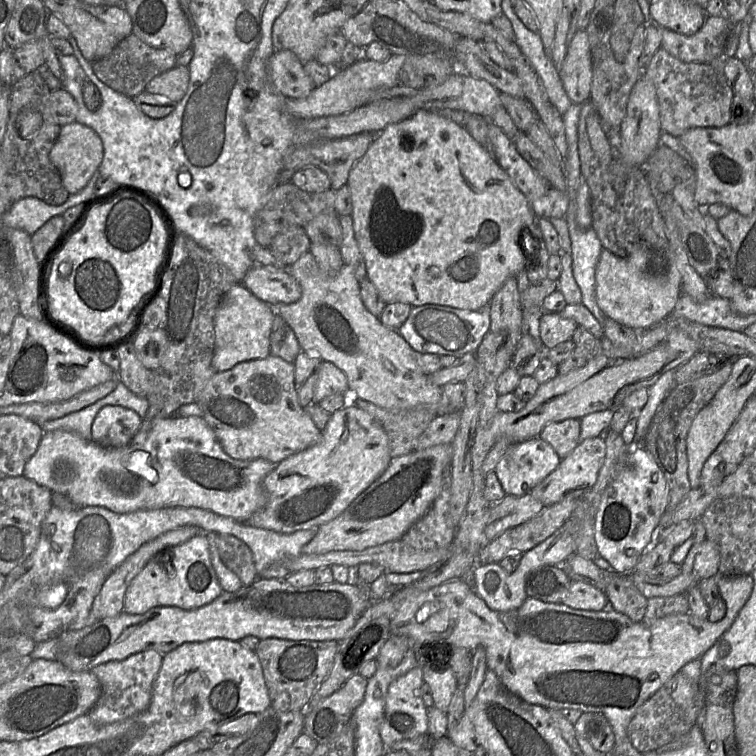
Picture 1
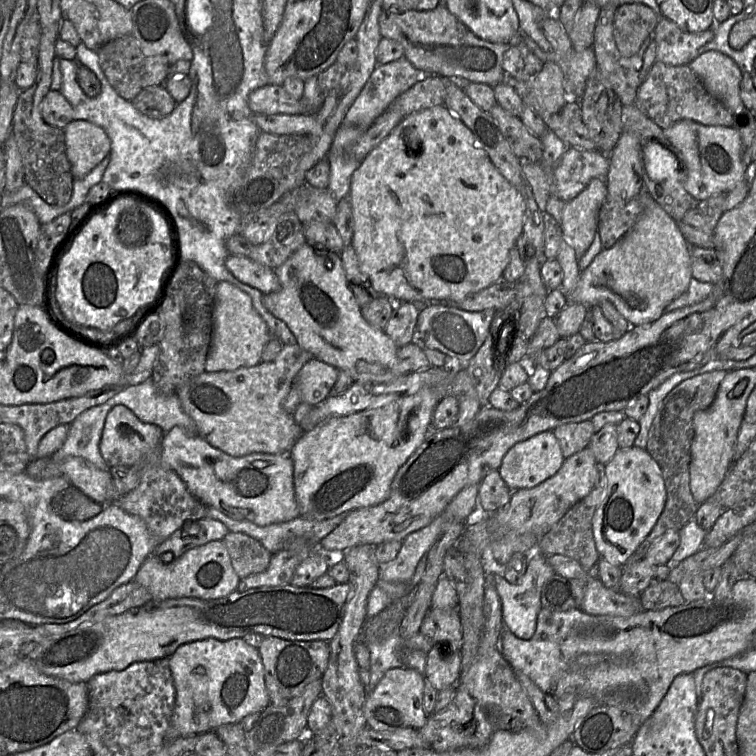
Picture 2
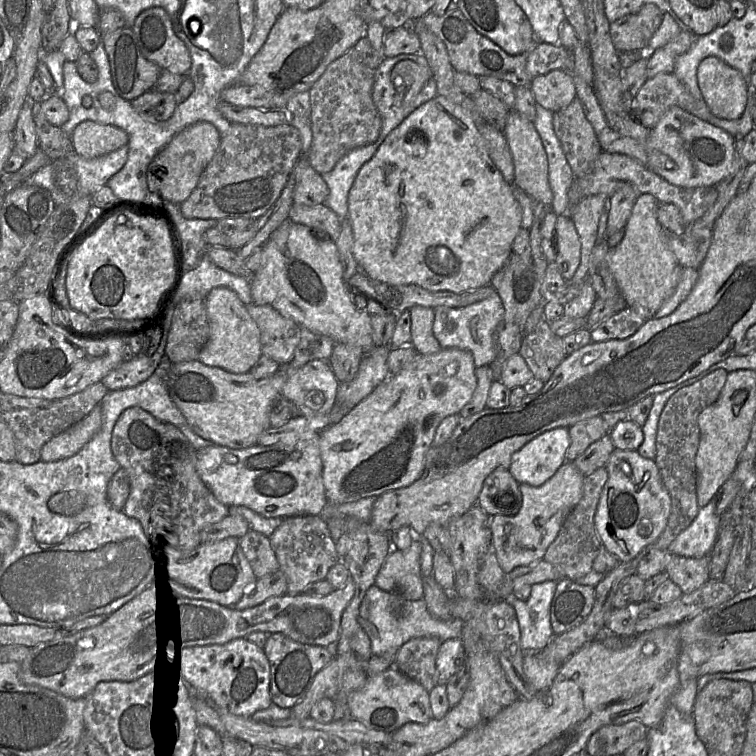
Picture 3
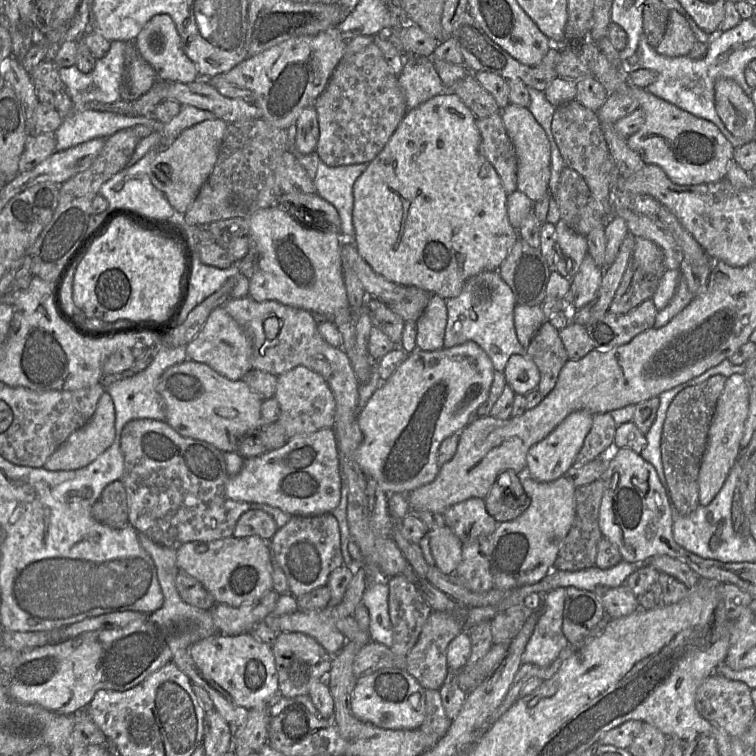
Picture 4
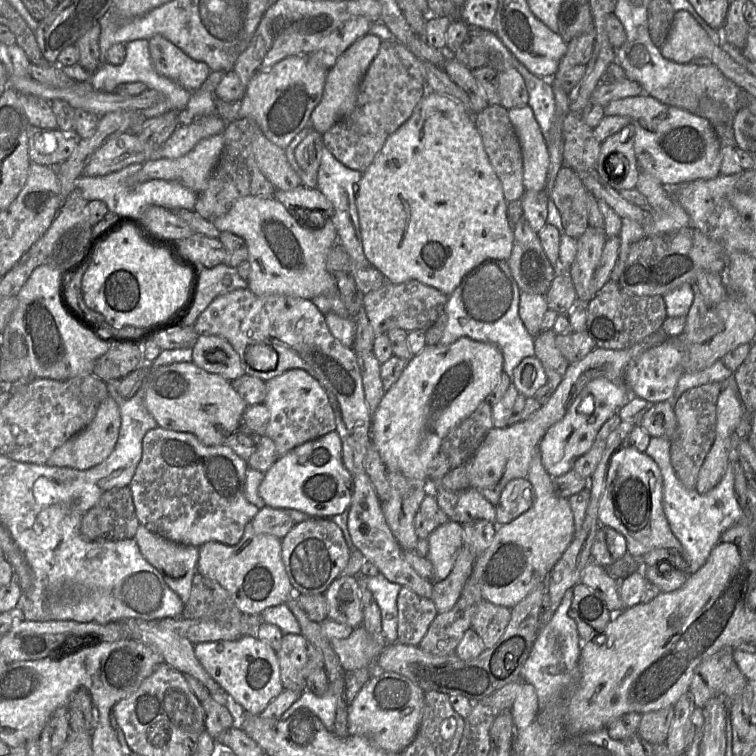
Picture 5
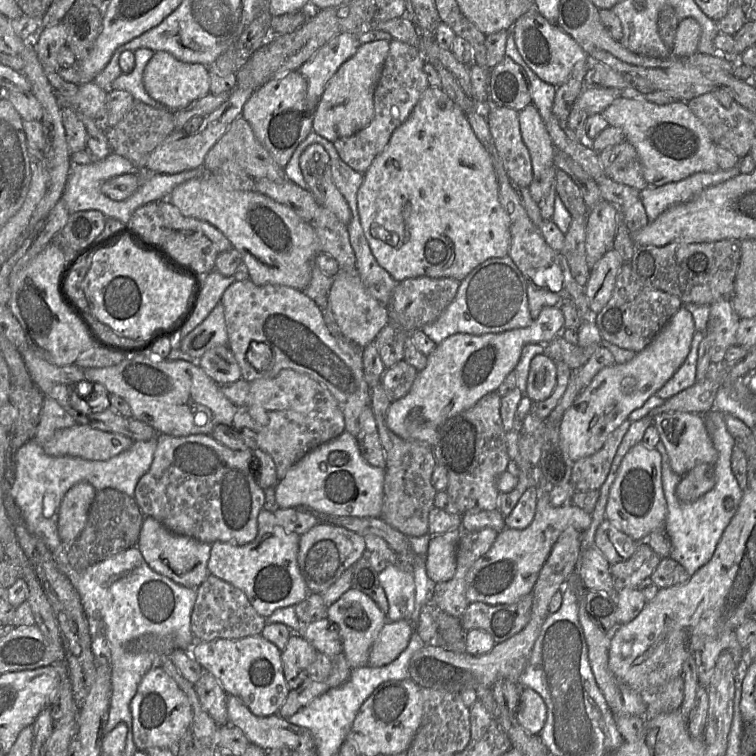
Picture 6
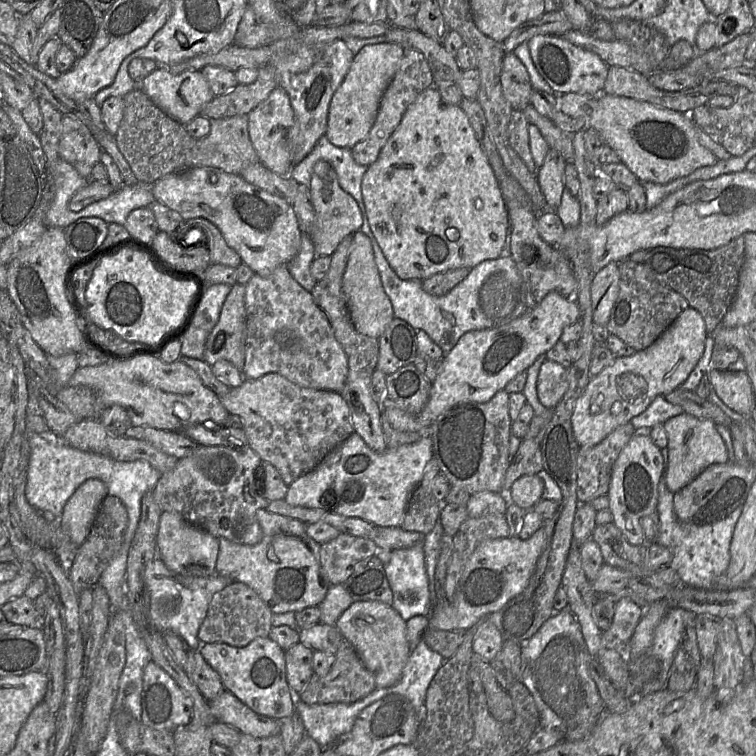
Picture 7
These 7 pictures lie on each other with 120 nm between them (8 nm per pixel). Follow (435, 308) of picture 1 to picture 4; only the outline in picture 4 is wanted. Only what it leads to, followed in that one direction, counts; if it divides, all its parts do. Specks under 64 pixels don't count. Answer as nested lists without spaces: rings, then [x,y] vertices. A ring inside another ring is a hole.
[[[486,270],[471,276],[458,296],[445,300],[447,308],[445,348],[473,341],[487,353],[494,369],[500,372],[504,372],[511,355],[526,355],[526,348],[520,344],[514,326],[515,296],[498,270]]]

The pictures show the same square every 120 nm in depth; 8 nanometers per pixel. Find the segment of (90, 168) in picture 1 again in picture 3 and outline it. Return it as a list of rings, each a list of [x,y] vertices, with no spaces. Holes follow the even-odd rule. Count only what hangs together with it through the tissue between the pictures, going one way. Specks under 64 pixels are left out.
[[[87,120],[74,129],[70,140],[75,155],[95,159],[127,145],[128,135],[118,127]]]

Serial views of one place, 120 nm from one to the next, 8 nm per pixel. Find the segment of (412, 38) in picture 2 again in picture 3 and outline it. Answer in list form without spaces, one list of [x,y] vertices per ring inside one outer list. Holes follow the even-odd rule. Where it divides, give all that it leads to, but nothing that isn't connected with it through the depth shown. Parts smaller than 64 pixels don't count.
[[[459,9],[442,16],[429,12],[422,19],[425,25],[445,44],[454,71],[477,77],[491,76],[508,81],[514,86],[529,86],[533,80],[534,77],[531,77],[526,70],[528,52],[518,55],[506,53],[492,40],[480,34]]]

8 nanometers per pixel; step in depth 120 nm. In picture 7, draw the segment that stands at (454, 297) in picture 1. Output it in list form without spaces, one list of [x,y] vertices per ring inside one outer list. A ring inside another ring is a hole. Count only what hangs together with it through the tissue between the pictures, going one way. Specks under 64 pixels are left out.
[[[435,87],[422,91],[415,101],[408,106],[399,125],[381,148],[377,159],[368,166],[364,173],[361,193],[370,229],[390,267],[402,280],[424,280],[450,269],[471,269],[484,260],[499,258],[507,252],[509,217],[498,180],[465,112],[459,105],[449,105],[443,102]]]

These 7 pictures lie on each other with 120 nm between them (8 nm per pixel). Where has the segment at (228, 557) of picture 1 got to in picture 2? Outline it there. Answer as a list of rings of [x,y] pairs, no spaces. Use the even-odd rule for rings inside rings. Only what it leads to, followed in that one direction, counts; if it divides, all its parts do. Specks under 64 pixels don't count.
[[[229,531],[223,542],[240,580],[264,571],[273,555],[259,541],[241,532]]]

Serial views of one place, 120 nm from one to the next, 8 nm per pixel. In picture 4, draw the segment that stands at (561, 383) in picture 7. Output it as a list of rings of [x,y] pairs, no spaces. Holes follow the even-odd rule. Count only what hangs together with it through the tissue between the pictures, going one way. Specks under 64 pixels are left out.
[[[520,354],[510,356],[504,376],[513,391],[522,395],[537,389],[540,381],[540,372],[536,364],[527,355]]]

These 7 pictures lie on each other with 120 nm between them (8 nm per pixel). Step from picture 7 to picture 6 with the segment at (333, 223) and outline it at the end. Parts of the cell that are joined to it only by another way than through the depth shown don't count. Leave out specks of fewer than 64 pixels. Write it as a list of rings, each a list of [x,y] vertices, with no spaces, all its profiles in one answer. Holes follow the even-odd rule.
[[[319,143],[309,145],[301,154],[299,165],[309,191],[313,194],[320,206],[332,211],[341,223],[347,226],[351,220],[351,210],[347,201],[335,186],[330,168],[330,156],[324,147]]]

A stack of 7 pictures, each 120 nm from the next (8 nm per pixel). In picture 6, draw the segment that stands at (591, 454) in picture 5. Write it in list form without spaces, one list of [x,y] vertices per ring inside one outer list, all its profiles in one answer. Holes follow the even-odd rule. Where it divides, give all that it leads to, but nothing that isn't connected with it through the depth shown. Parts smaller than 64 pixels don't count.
[[[624,421],[607,438],[595,454],[574,462],[571,484],[576,492],[599,491],[610,471],[617,449],[627,433],[631,422]]]

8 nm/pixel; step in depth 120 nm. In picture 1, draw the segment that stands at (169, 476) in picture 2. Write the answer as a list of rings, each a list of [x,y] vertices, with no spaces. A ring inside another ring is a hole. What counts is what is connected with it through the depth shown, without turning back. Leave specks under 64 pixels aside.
[[[105,405],[92,426],[92,440],[104,447],[128,445],[142,426],[143,419],[133,410],[118,405]]]

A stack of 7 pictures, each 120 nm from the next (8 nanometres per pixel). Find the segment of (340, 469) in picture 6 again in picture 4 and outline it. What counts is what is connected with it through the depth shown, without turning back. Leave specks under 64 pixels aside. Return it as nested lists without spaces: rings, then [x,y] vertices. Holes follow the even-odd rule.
[[[332,428],[310,435],[298,435],[281,448],[244,460],[242,469],[228,478],[227,496],[235,501],[266,504],[292,516],[331,513],[341,497],[341,476],[337,439]]]

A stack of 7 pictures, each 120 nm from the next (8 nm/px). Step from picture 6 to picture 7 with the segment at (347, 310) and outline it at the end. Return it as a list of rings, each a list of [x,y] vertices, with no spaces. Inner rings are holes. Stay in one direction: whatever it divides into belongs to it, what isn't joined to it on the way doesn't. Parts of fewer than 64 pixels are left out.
[[[360,230],[352,236],[350,253],[342,278],[342,293],[355,329],[361,334],[378,339],[394,319],[393,307],[383,289],[369,238]]]

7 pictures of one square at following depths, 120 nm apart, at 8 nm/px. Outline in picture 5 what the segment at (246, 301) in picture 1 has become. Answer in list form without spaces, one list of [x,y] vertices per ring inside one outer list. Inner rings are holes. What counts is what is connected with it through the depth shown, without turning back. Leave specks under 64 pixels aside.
[[[201,334],[192,347],[192,362],[201,369],[231,382],[245,374],[240,357],[231,344],[216,335]]]

